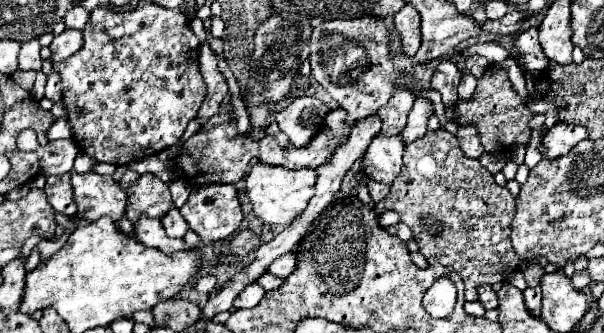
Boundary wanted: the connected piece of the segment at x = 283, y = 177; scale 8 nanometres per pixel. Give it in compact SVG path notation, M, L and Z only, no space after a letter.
M264 162L254 164L250 174L246 176L246 190L252 202L252 210L260 220L268 224L292 224L292 220L304 212L304 208L308 206L308 200L316 194L314 184L316 184L314 170L308 170L308 168L286 170L280 166L268 166Z

